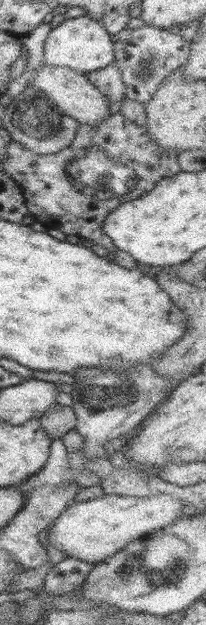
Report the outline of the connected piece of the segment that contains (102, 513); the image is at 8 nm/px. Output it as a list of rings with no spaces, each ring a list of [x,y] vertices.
[[[105,493],[97,499],[75,501],[54,521],[48,533],[48,542],[57,551],[63,551],[67,558],[97,563],[115,555],[116,551],[122,550],[131,540],[162,530],[162,527],[167,527],[175,520],[187,518],[179,512],[181,506],[186,505],[180,499],[173,499],[162,493],[155,493],[151,498],[119,497]]]

